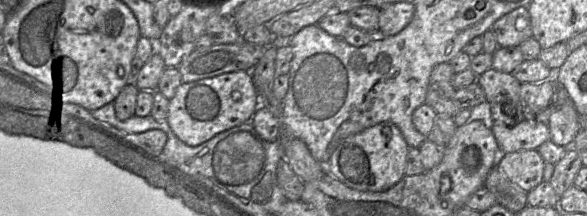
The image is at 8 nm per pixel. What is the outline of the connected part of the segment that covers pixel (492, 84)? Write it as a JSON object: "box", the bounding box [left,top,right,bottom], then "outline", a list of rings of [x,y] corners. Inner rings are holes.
{"box":[476,68,521,105],"outline":[[[490,68],[478,76],[476,82],[485,93],[486,105],[502,100],[520,102],[521,83],[512,73],[504,73]]]}

